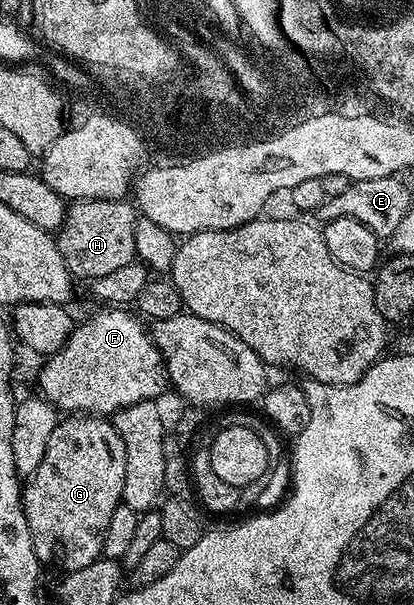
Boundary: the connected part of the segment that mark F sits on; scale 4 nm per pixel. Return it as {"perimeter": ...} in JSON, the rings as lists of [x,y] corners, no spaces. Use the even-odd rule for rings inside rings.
{"perimeter":[[[103,307],[100,310],[100,313],[85,318],[80,325],[78,322],[72,328],[65,347],[50,354],[44,360],[47,362],[39,373],[38,392],[46,397],[56,410],[67,415],[113,415],[118,409],[124,409],[133,403],[155,401],[169,389],[167,366],[163,363],[163,357],[155,346],[148,326],[126,308]]]}

